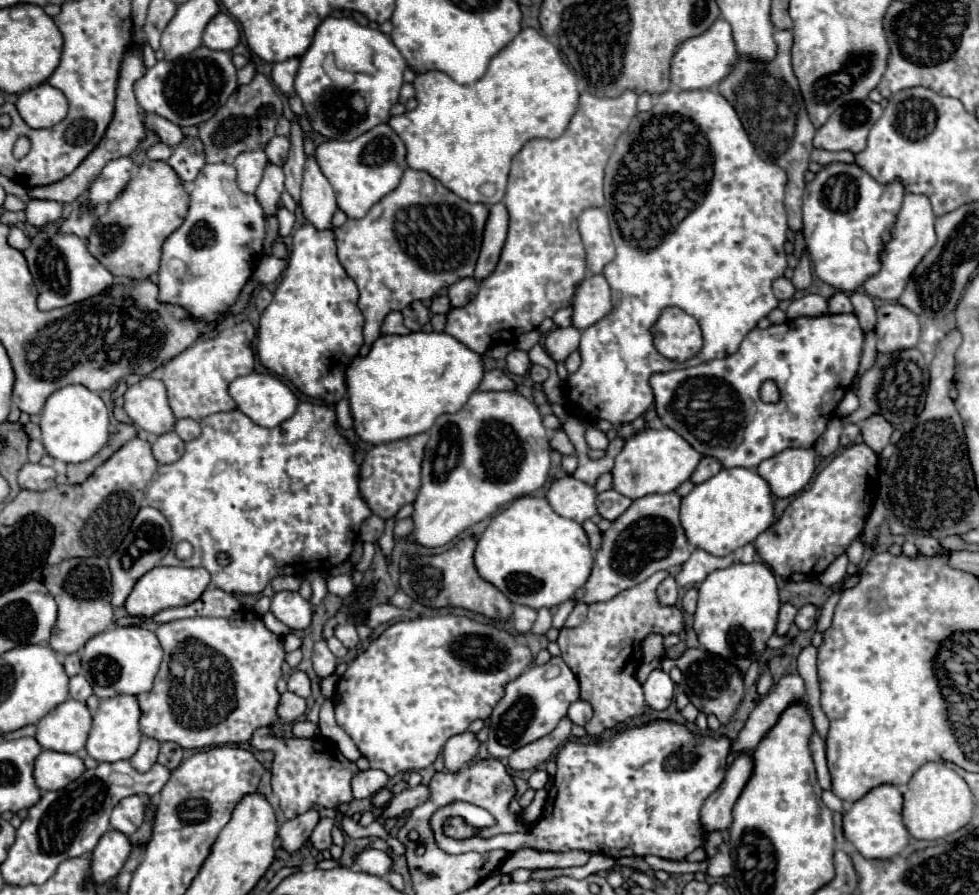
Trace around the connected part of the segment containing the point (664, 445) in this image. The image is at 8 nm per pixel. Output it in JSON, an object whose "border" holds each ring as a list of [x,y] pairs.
{"border":[[[663,428],[663,430],[641,430],[625,440],[623,450],[615,458],[613,476],[613,490],[619,494],[635,500],[647,494],[665,494],[679,488],[689,476],[693,474],[695,466],[699,464],[701,454],[693,450],[677,432]]]}

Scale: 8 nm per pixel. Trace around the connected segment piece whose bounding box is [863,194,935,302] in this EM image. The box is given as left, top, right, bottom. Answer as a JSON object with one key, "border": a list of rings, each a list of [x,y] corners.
{"border":[[[905,194],[903,206],[897,214],[895,224],[891,226],[889,240],[883,244],[879,252],[879,272],[875,276],[869,276],[863,282],[863,288],[869,296],[881,298],[885,302],[895,302],[905,290],[905,284],[915,270],[915,266],[921,262],[921,258],[935,246],[935,230],[933,230],[933,210],[931,202],[923,194]]]}

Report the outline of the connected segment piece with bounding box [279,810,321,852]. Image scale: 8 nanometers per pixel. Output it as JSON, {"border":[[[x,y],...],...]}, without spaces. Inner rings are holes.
{"border":[[[309,810],[293,820],[287,820],[281,828],[279,828],[279,838],[281,838],[281,846],[287,852],[295,852],[301,848],[301,844],[309,838],[309,834],[313,832],[313,828],[319,822],[319,812],[317,810]]]}

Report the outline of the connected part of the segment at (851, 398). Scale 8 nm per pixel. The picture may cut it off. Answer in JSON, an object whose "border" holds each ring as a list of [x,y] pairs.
{"border":[[[847,392],[845,396],[843,396],[843,400],[841,400],[841,404],[837,406],[837,416],[845,416],[845,414],[851,414],[855,408],[859,406],[859,398],[855,396],[855,392]]]}

